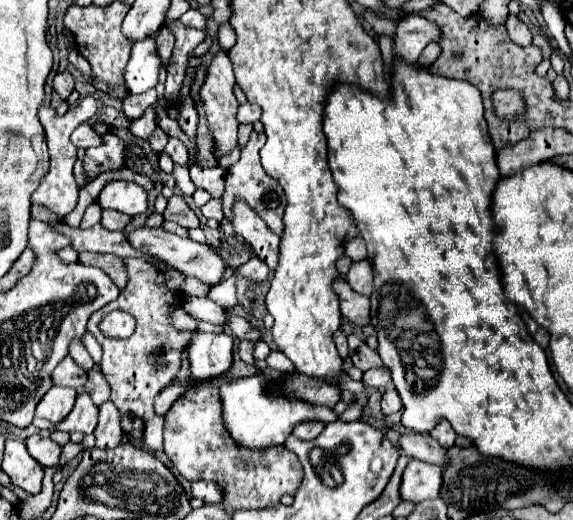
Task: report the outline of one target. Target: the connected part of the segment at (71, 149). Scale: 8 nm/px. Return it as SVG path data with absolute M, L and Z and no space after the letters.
M90 94L84 96L64 116L56 116L56 108L54 106L46 106L46 104L42 104L40 110L38 110L38 118L42 122L42 128L46 132L46 140L48 140L50 170L48 170L42 186L32 194L32 204L40 204L40 206L48 208L50 212L54 212L60 218L64 218L66 214L70 214L76 208L76 204L78 204L78 192L80 192L80 186L76 184L76 180L72 176L72 166L76 162L76 146L70 142L70 134L72 134L72 130L76 126L92 120L96 116L96 110L98 110L98 102Z

